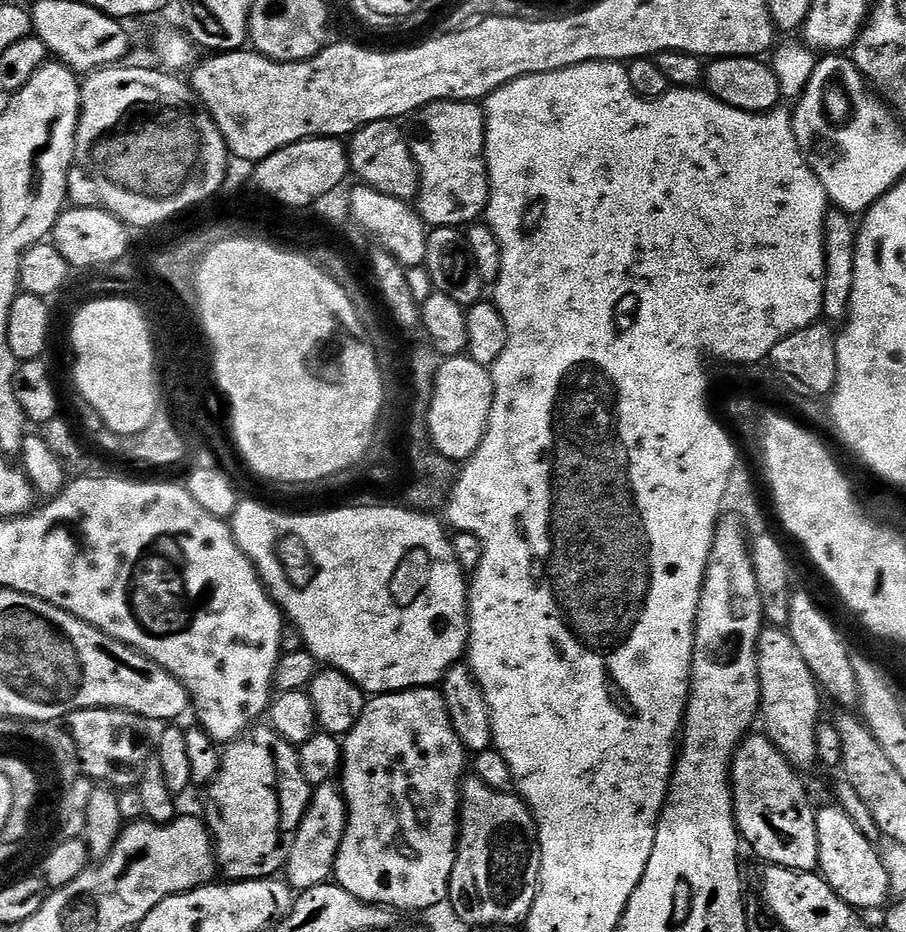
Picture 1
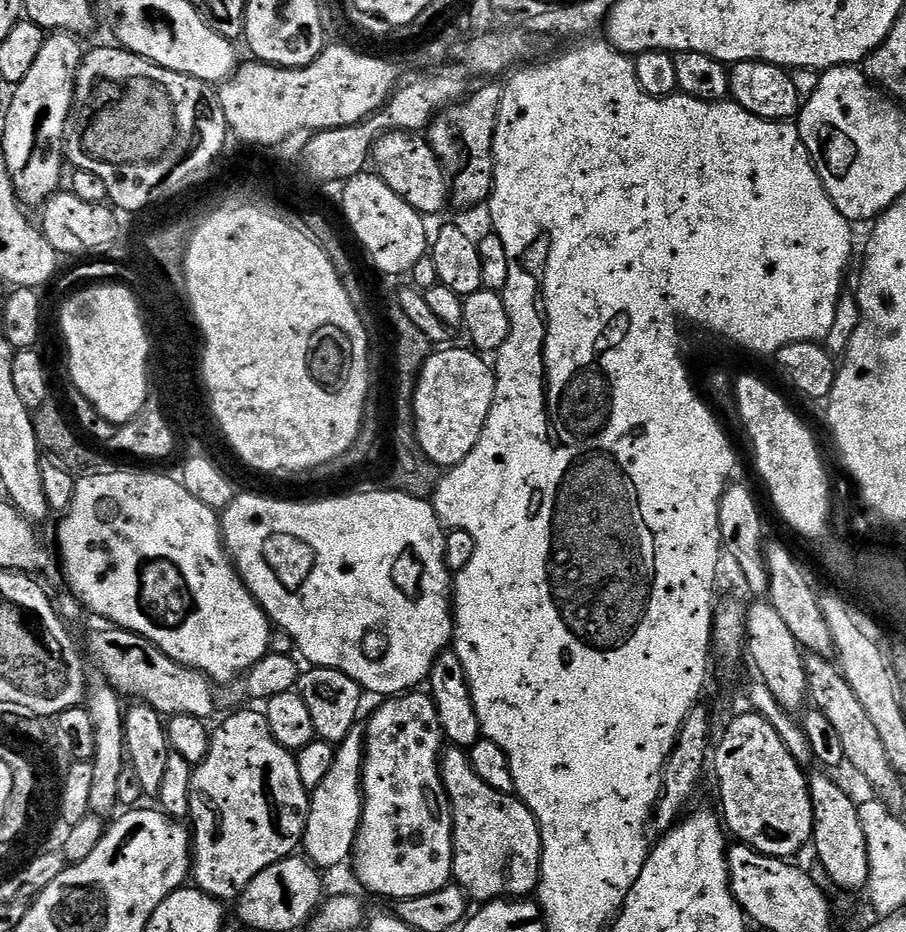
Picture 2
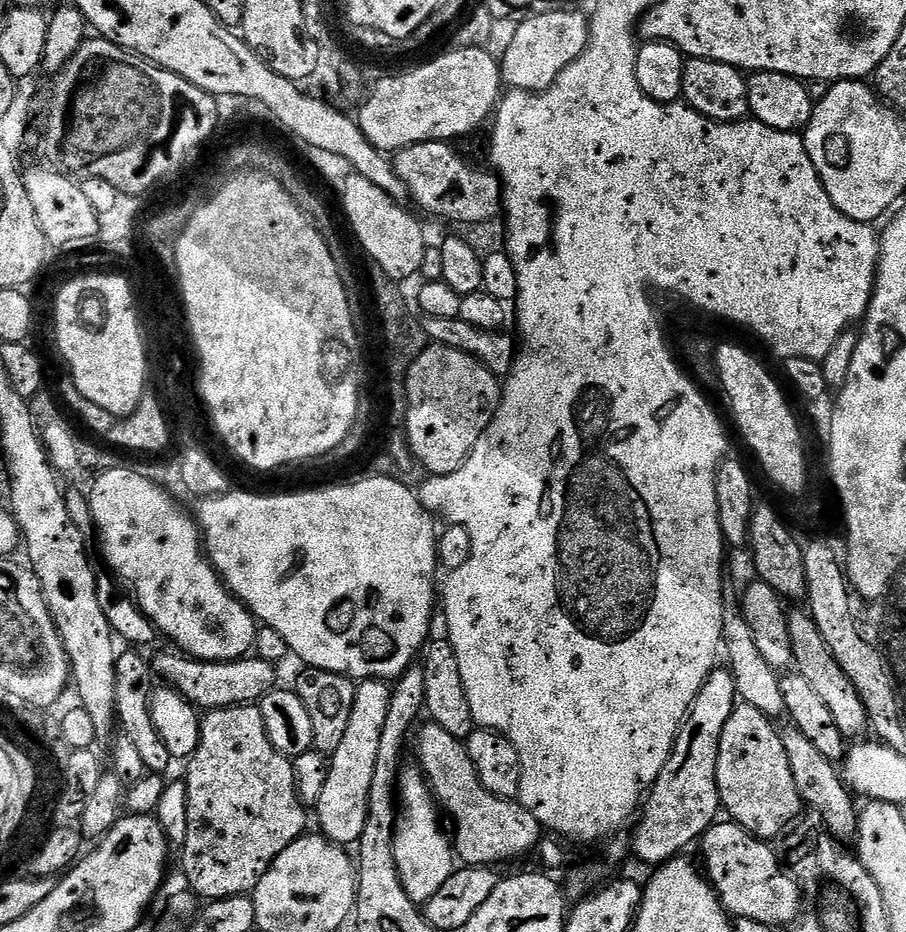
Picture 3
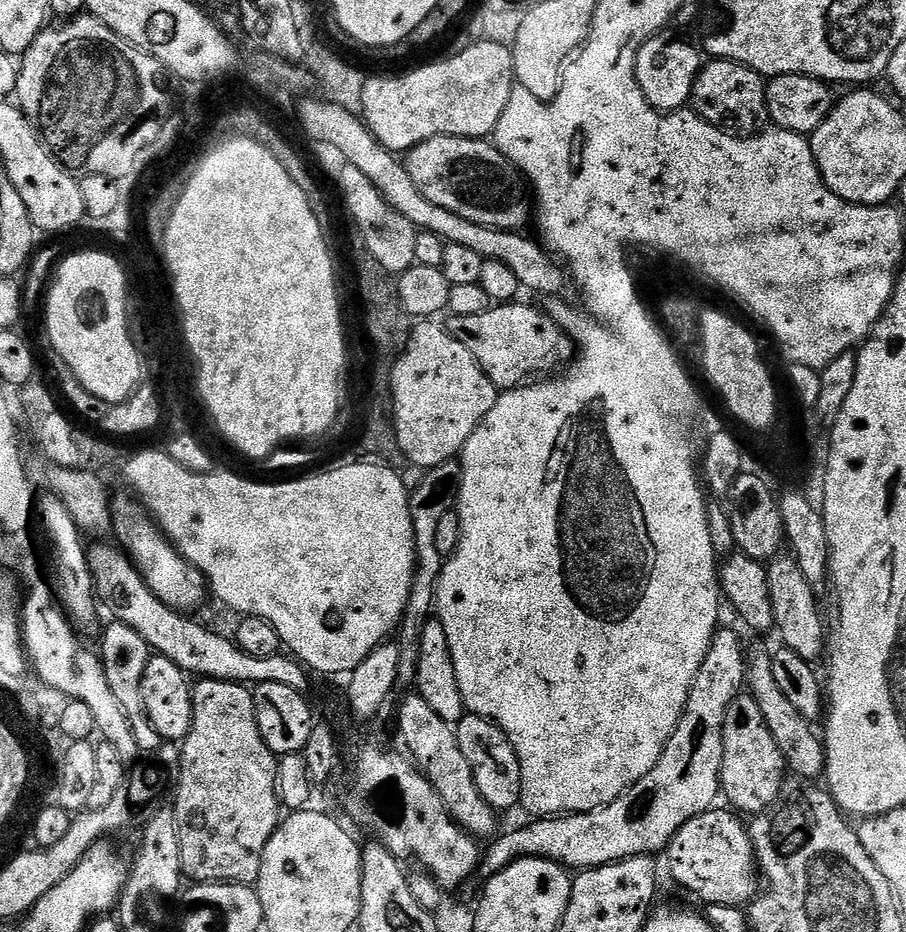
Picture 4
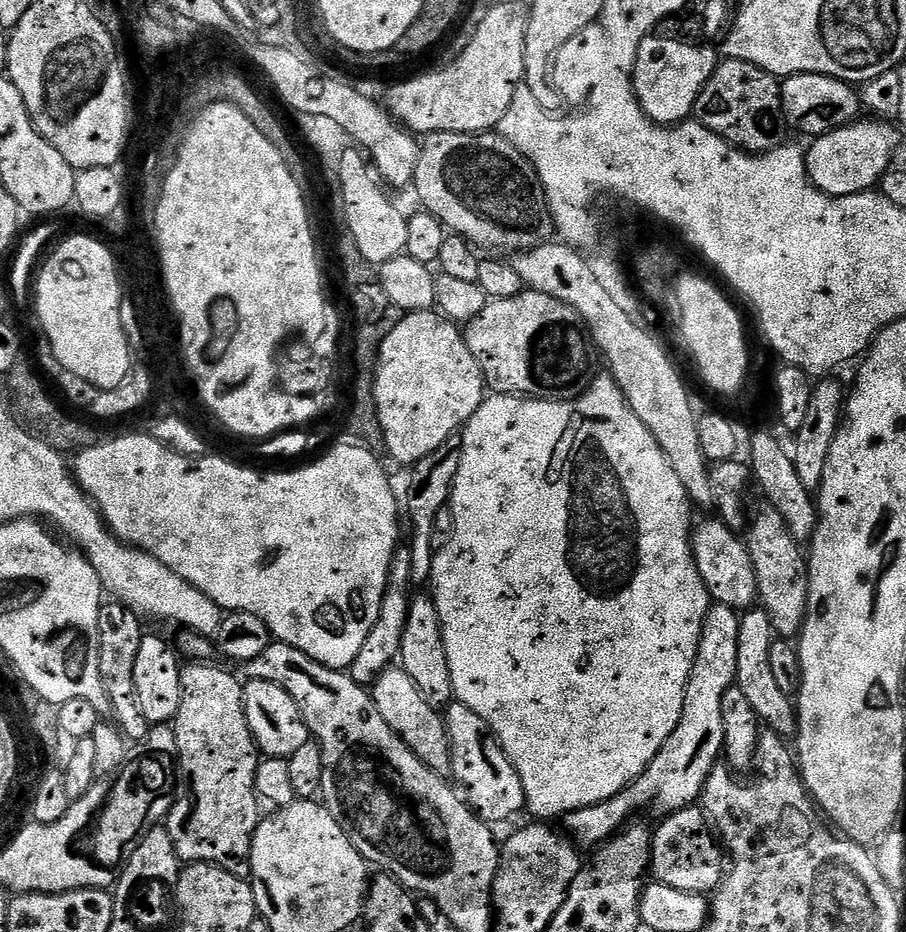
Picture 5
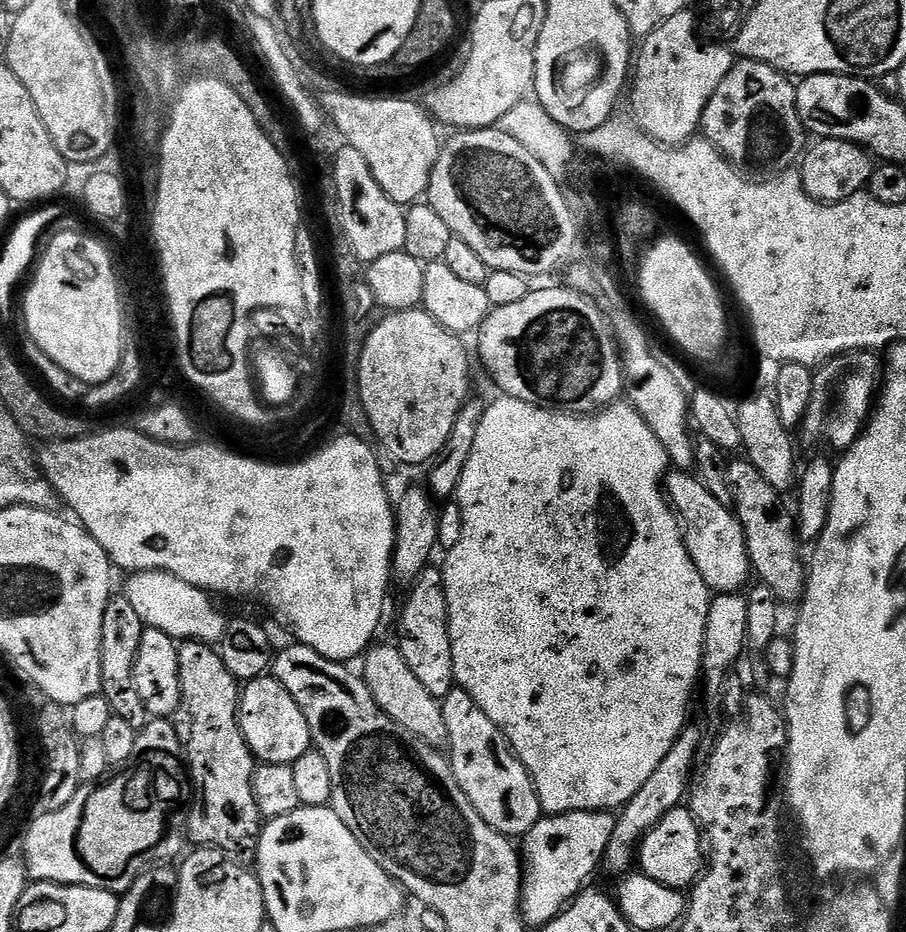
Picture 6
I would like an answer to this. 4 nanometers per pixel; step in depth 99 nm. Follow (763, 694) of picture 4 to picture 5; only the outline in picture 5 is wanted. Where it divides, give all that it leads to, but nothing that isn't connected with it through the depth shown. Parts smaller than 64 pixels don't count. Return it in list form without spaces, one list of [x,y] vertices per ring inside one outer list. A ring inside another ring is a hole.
[[[748,610],[740,617],[740,630],[738,632],[738,670],[736,671],[736,684],[739,695],[754,710],[761,721],[771,731],[781,738],[795,737],[798,732],[796,719],[796,705],[793,697],[782,686],[778,686],[774,678],[774,669],[770,666],[770,650],[776,645],[778,633],[770,622],[767,612],[763,610]]]

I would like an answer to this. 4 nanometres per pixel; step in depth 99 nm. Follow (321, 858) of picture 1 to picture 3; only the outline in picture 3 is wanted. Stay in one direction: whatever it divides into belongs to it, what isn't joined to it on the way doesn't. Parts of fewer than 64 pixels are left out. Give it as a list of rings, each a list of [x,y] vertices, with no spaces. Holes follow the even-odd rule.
[[[362,680],[356,684],[354,704],[350,710],[350,722],[338,750],[331,753],[328,760],[326,782],[316,800],[314,811],[320,819],[319,831],[325,840],[341,846],[355,845],[363,832],[368,816],[368,790],[374,776],[375,762],[378,759],[379,738],[382,737],[383,723],[386,722],[390,707],[392,689],[382,680]]]

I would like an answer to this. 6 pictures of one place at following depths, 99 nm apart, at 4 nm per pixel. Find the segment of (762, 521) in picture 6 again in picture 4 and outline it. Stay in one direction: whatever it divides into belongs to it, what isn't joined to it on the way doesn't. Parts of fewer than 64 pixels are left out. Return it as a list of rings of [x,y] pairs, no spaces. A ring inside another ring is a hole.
[[[781,554],[767,565],[768,585],[770,586],[770,602],[774,606],[775,631],[780,631],[783,647],[794,650],[798,658],[806,658],[810,662],[823,657],[826,652],[826,628],[820,617],[820,608],[816,605],[817,589],[802,574],[798,562],[791,555]]]

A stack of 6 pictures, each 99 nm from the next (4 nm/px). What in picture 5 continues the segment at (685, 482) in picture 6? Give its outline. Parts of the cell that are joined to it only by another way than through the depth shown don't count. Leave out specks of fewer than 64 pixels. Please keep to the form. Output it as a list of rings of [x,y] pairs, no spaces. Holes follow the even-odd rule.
[[[715,518],[699,525],[695,533],[694,555],[696,563],[700,565],[700,573],[704,584],[708,588],[708,595],[716,604],[725,604],[728,608],[748,610],[757,603],[760,586],[756,577],[756,570],[752,555],[748,552],[748,545],[723,520]]]

